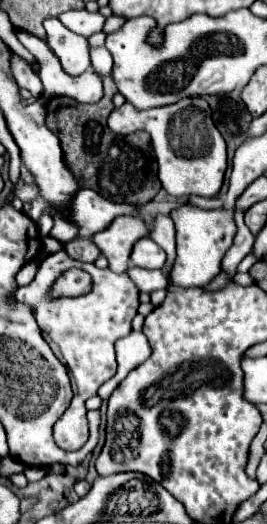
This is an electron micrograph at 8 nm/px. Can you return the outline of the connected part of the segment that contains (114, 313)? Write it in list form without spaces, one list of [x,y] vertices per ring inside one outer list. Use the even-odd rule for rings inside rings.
[[[58,251],[52,255],[46,255],[44,261],[38,267],[36,279],[20,287],[16,291],[16,299],[22,303],[30,303],[34,307],[36,321],[42,329],[44,339],[48,345],[54,349],[54,355],[66,365],[68,375],[73,390],[73,398],[70,407],[64,411],[60,421],[54,425],[54,439],[56,443],[66,449],[66,451],[76,451],[84,447],[88,441],[88,421],[86,421],[86,399],[94,397],[98,387],[112,379],[116,373],[116,357],[114,357],[114,343],[120,337],[126,337],[132,327],[132,319],[138,311],[138,287],[132,283],[128,273],[116,275],[110,269],[98,269],[92,263],[82,263],[68,253]],[[70,267],[80,267],[92,275],[92,291],[84,297],[74,297],[74,299],[58,299],[58,301],[48,301],[46,293],[50,285],[56,281],[56,277],[70,269]]]

